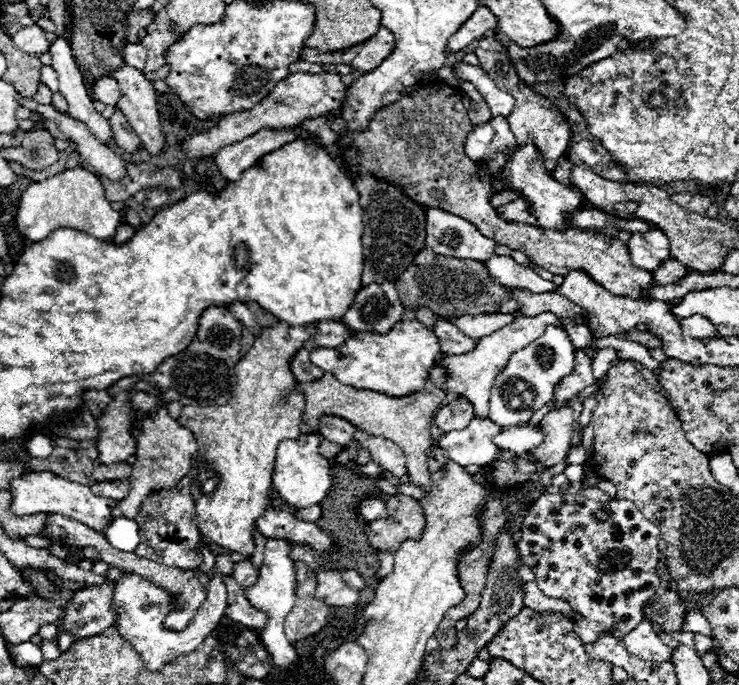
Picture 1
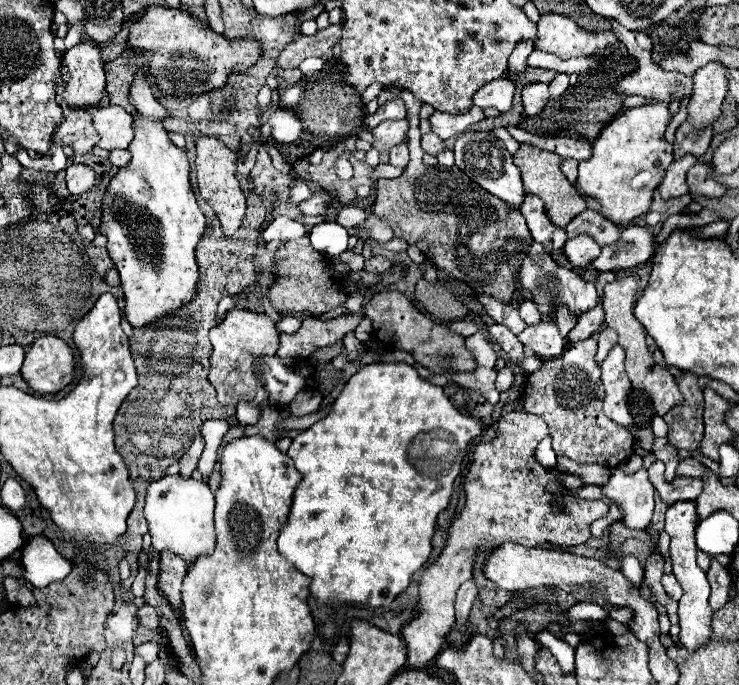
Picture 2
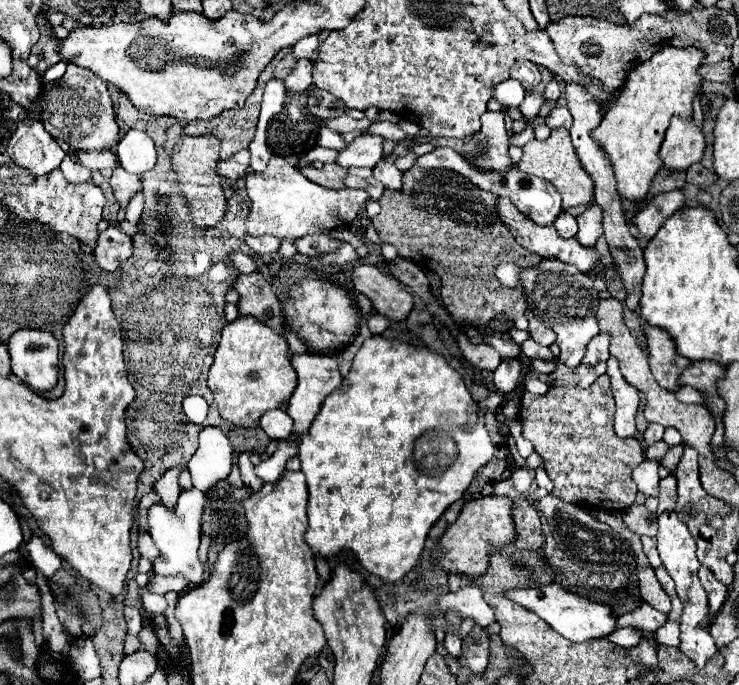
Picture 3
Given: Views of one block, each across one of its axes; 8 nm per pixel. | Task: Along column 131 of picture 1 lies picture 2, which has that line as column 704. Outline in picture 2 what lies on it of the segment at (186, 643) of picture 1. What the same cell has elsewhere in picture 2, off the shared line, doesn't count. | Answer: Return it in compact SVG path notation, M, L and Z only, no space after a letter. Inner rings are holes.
M692 500L688 502L676 502L666 512L666 532L672 536L670 542L670 558L672 558L672 572L678 578L680 586L684 588L684 596L680 598L680 644L688 648L690 652L704 646L704 642L712 636L712 610L708 608L710 598L710 584L706 580L706 572L696 564L696 540L694 540L694 528L696 528L696 504Z

